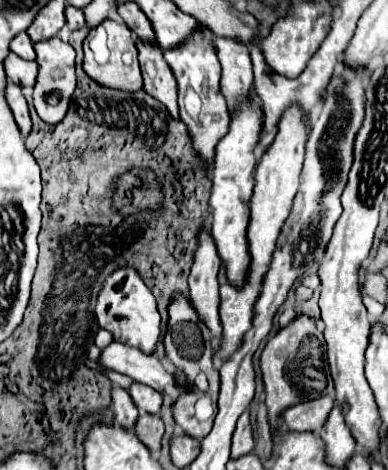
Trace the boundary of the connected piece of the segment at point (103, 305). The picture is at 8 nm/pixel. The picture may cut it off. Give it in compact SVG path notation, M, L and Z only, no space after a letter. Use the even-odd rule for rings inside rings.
M121 266L121 268L115 268L109 274L109 278L105 278L105 282L97 294L95 318L101 328L105 328L113 334L115 340L131 344L147 354L151 354L155 350L155 344L159 340L161 316L157 312L157 304L155 304L151 290L145 286L145 282L135 272L135 268Z

